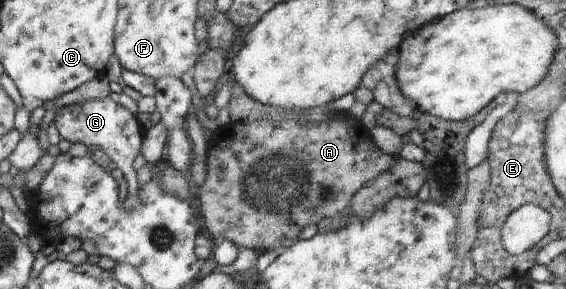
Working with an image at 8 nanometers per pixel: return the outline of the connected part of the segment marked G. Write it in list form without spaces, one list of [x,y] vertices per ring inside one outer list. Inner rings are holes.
[[[108,97],[103,100],[88,100],[62,106],[58,109],[52,124],[58,129],[62,139],[66,139],[70,143],[82,143],[86,147],[96,145],[108,154],[108,157],[116,163],[117,168],[122,171],[127,180],[128,192],[124,201],[124,210],[127,214],[132,213],[137,205],[139,193],[136,170],[132,167],[132,163],[140,155],[140,148],[145,136],[145,129],[138,123],[136,116]]]

